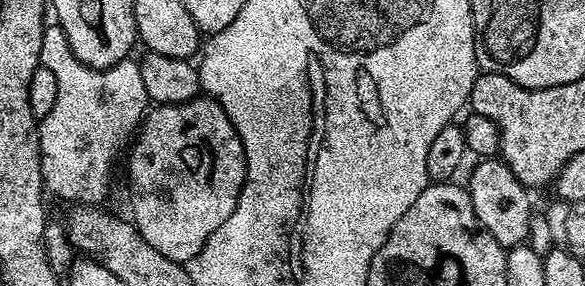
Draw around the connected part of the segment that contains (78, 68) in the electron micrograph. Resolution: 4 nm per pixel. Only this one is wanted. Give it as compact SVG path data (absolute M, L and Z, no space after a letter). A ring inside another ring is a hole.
M50 22L40 42L38 63L56 74L56 86L60 86L56 106L52 106L51 112L37 125L42 183L49 187L51 184L58 192L82 192L83 205L101 205L101 200L110 192L114 159L122 143L124 148L144 119L138 60L127 58L111 68L90 68L76 58L62 27Z

